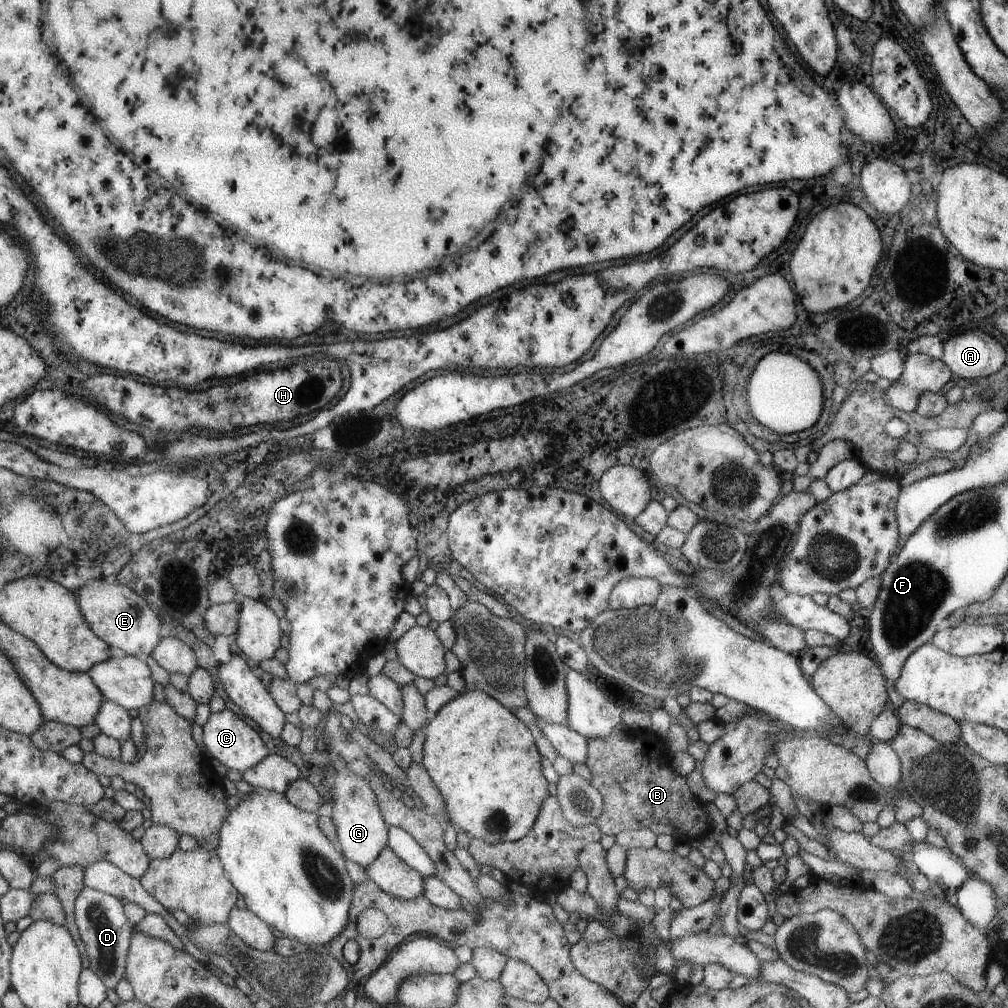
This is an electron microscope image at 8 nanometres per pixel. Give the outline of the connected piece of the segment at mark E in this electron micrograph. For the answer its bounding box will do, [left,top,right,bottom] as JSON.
[73,579,160,658]

